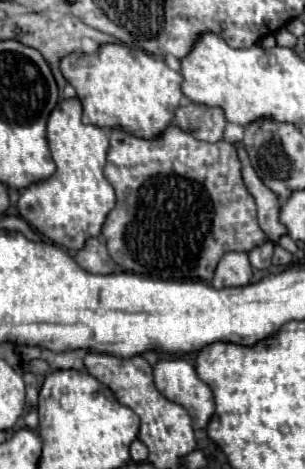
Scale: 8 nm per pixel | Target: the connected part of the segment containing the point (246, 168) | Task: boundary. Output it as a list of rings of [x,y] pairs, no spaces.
[[[237,145],[237,151],[239,151],[239,157],[243,161],[243,179],[245,179],[245,185],[247,189],[251,191],[251,195],[255,197],[255,203],[257,203],[257,213],[259,213],[259,227],[265,231],[267,239],[271,243],[277,245],[277,241],[287,235],[287,229],[283,229],[283,223],[279,221],[279,199],[277,195],[267,189],[261,179],[255,175],[253,167],[249,165],[249,159],[247,159],[247,153],[241,145]]]

